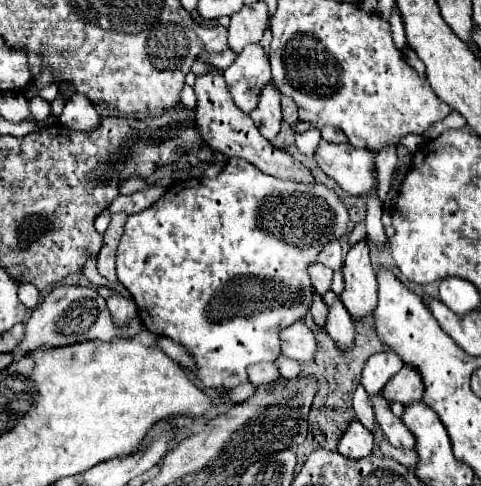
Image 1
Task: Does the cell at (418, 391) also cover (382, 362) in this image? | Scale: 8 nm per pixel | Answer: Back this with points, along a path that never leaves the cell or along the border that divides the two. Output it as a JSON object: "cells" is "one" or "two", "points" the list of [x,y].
{"cells":"two","points":[[381,394],[384,385],[405,364]]}

